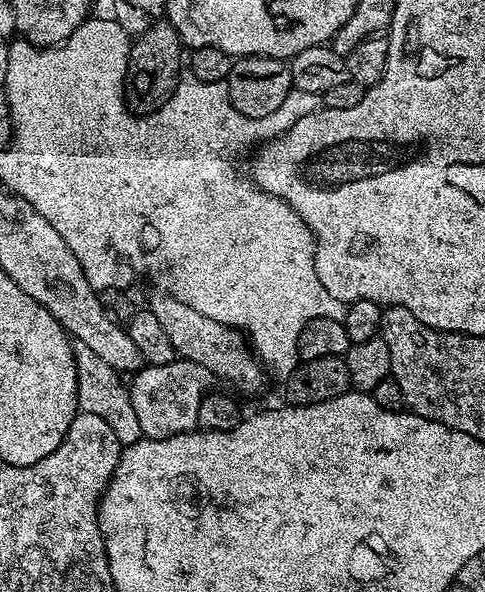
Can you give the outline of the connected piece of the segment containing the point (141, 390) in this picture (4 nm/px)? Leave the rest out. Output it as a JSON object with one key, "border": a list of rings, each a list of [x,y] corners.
{"border":[[[176,358],[165,365],[144,365],[129,379],[133,410],[137,412],[144,436],[149,439],[168,439],[196,430],[204,395],[212,390],[213,376],[188,359]]]}

